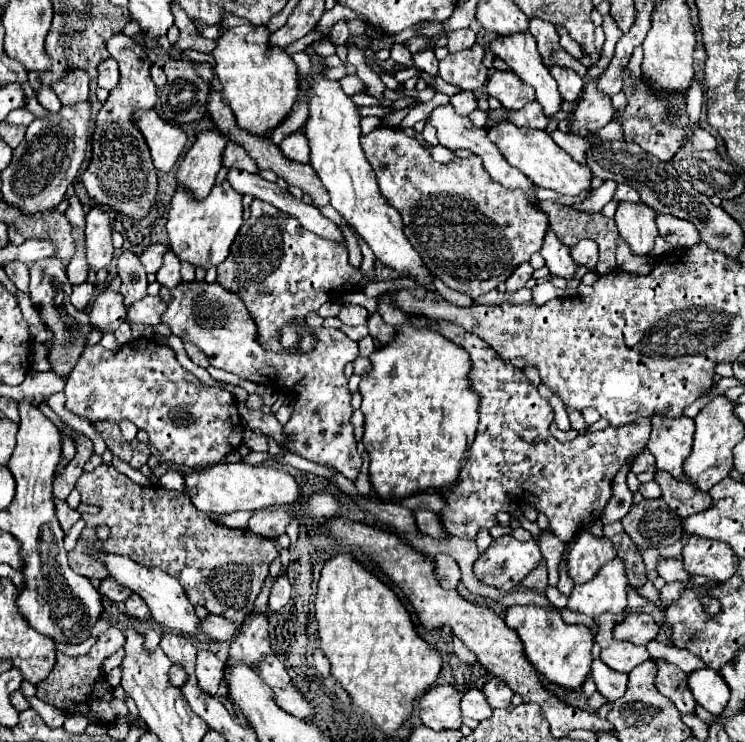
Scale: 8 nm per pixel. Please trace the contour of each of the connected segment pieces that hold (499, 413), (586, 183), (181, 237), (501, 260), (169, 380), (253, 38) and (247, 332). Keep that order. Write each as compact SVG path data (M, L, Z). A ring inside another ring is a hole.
M381 293L377 297L377 313L393 327L401 327L403 323L411 323L413 327L431 327L439 335L451 339L453 343L461 345L469 357L471 357L471 373L469 373L469 385L471 391L479 397L479 427L477 437L469 449L469 461L463 465L459 483L445 493L447 505L443 507L443 527L447 533L461 537L461 539L475 539L479 527L491 529L495 525L495 513L507 511L509 513L509 501L519 501L519 497L531 505L537 507L537 511L545 511L549 525L553 533L567 543L585 523L585 519L591 517L591 511L603 511L605 503L611 497L611 483L617 471L623 467L625 459L631 453L641 453L649 441L651 433L651 421L647 417L637 419L635 423L623 425L623 427L607 427L597 433L583 433L577 435L573 441L561 443L555 437L549 435L549 425L553 423L553 409L549 401L545 401L537 387L529 383L529 379L523 375L521 369L515 369L513 365L507 365L499 359L499 355L477 335L471 335L463 327L457 327L443 319L429 319L419 313L403 313L391 305L391 295Z
M499 121L489 131L489 139L499 147L509 165L523 171L537 187L553 189L561 195L579 195L585 189L591 189L591 169L575 163L569 153L565 153L545 131L535 131L527 127L517 127L513 121Z
M225 181L223 185L213 187L209 197L201 201L193 201L191 193L185 189L177 189L171 199L171 211L167 219L167 235L169 249L181 259L191 263L193 267L217 267L227 259L231 243L237 237L239 227L243 225L241 217L241 195L233 191L233 187Z
M377 127L367 135L361 135L363 151L373 165L383 197L401 213L407 227L407 239L419 251L429 271L439 277L447 287L457 289L473 299L495 289L505 281L517 265L529 261L529 257L541 249L547 215L535 209L521 191L507 191L489 177L477 155L455 159L451 163L433 161L431 153L419 145L413 137L407 137L399 127Z
M133 339L123 345L119 351L107 351L101 345L91 345L79 357L77 367L69 373L65 385L67 403L65 407L87 419L89 423L97 421L133 421L137 429L147 431L151 445L163 455L163 459L173 461L177 465L185 465L189 469L207 469L217 465L227 453L235 451L243 439L243 421L239 417L235 397L219 387L203 385L193 373L185 371L175 359L173 349L155 339Z
M225 15L221 21L223 35L217 39L217 49L213 51L215 67L217 67L217 79L223 85L223 97L227 99L229 107L235 113L237 125L249 133L255 135L267 135L267 131L273 131L279 127L293 111L301 87L299 87L299 73L293 59L283 49L271 49L269 51L269 31L263 25L253 25L247 19L239 19L235 15Z
M179 283L175 289L161 287L159 297L165 301L167 309L161 323L171 329L185 343L195 343L213 367L235 373L243 379L261 383L297 397L295 411L285 423L287 449L309 461L331 465L347 479L357 479L361 469L361 455L357 453L351 425L351 393L347 389L347 379L343 367L359 357L359 343L351 341L341 329L317 329L317 345L307 355L297 353L271 353L257 343L257 329L249 317L239 295L221 289L219 283Z

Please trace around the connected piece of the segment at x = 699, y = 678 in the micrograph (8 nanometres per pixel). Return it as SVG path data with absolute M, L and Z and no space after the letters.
M697 669L687 673L687 687L691 689L695 701L709 713L719 715L729 701L729 687L713 669Z

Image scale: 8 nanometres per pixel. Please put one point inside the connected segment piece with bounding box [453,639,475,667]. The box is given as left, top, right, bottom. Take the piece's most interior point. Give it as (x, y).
(463, 654)

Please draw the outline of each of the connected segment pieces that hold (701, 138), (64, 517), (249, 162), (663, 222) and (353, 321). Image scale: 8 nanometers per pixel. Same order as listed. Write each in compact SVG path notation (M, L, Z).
M697 127L695 133L693 133L693 137L691 137L691 145L695 149L715 149L717 143L715 143L715 137L709 131Z
M55 501L55 509L57 509L57 519L63 527L65 533L69 533L69 529L81 519L81 513L79 511L73 511L67 501Z
M227 141L225 149L223 149L223 165L225 167L235 167L235 169L243 169L249 173L257 173L259 167L253 163L253 159L245 153L243 147L235 145L233 141Z
M657 215L657 227L659 235L675 249L691 249L691 245L697 245L701 241L699 231L689 221L671 215Z
M343 305L341 307L341 313L337 315L345 325L365 325L367 323L367 317L371 313L361 307L361 305Z

